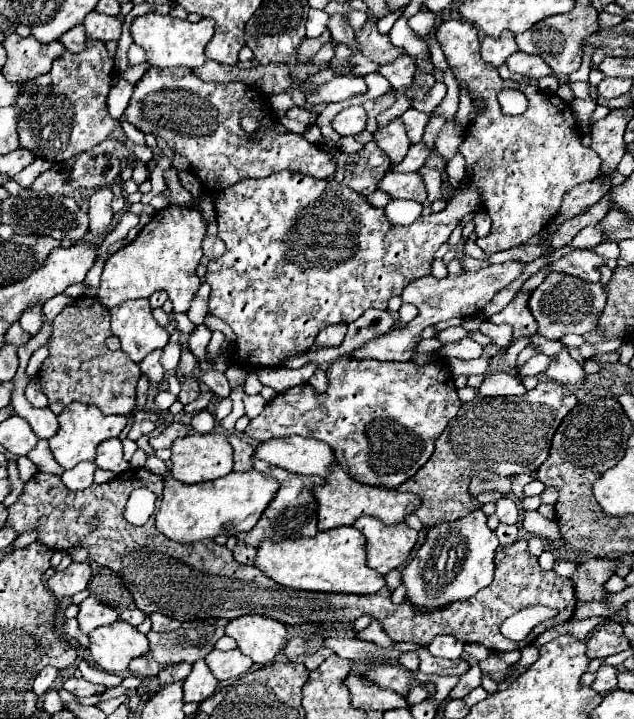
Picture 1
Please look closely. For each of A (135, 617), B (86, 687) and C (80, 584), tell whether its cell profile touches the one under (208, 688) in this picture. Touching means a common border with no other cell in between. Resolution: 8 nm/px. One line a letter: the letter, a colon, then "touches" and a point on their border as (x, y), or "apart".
A: apart
B: apart
C: apart

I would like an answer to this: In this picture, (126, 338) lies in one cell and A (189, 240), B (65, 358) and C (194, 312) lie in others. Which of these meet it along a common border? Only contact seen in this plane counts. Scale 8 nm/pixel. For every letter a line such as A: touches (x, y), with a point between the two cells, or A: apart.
A: touches (129, 300)
B: touches (128, 356)
C: apart

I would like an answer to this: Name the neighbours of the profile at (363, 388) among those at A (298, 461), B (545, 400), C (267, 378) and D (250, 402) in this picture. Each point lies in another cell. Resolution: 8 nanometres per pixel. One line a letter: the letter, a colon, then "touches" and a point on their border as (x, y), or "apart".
A: touches (304, 437)
B: touches (433, 449)
C: touches (292, 386)
D: touches (260, 412)

